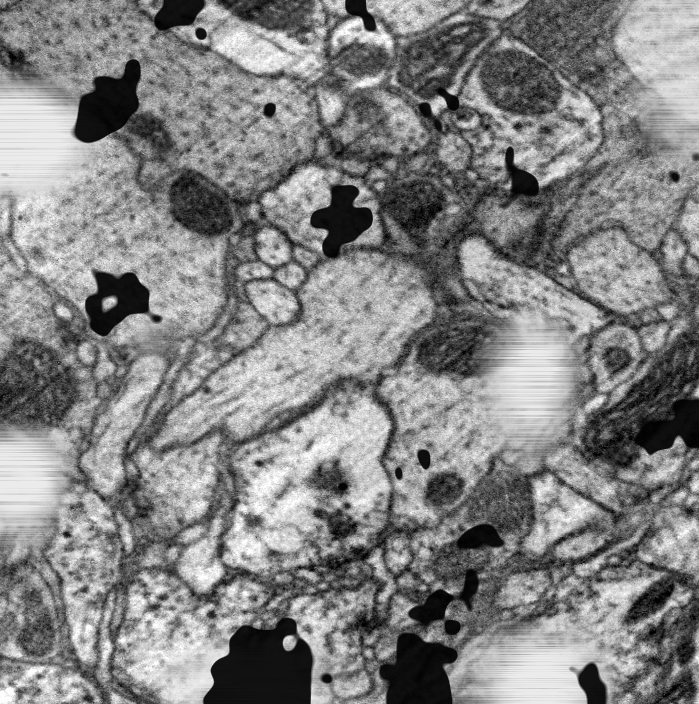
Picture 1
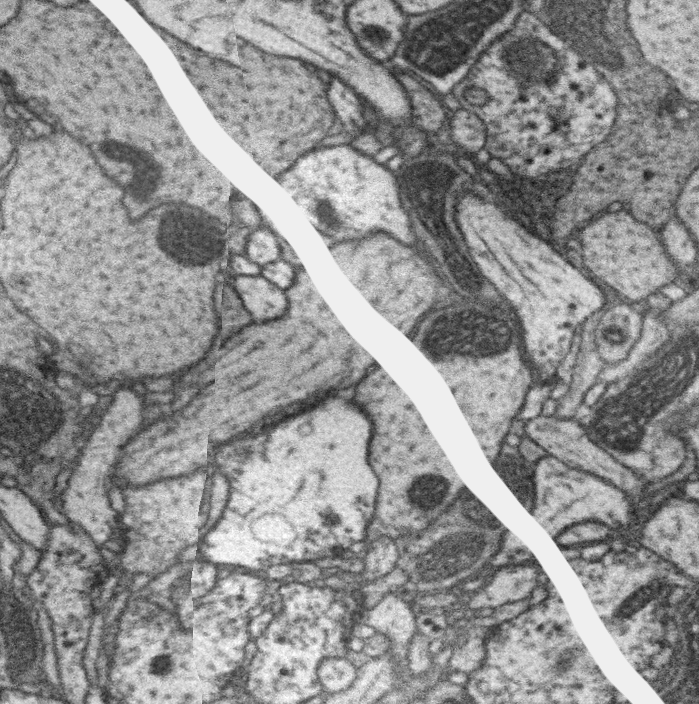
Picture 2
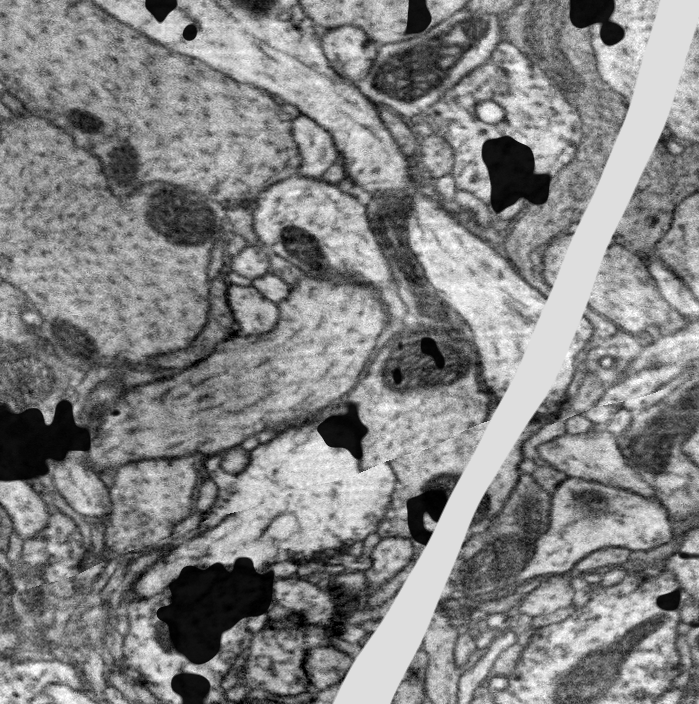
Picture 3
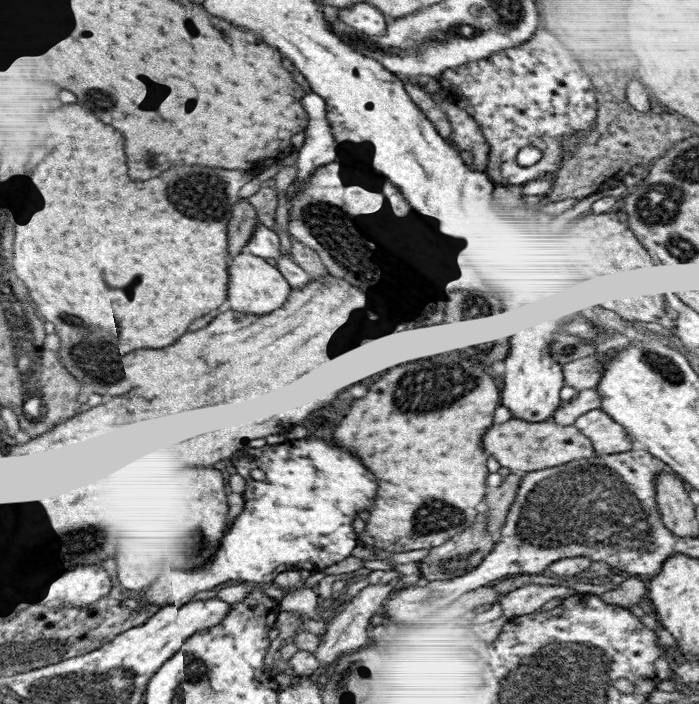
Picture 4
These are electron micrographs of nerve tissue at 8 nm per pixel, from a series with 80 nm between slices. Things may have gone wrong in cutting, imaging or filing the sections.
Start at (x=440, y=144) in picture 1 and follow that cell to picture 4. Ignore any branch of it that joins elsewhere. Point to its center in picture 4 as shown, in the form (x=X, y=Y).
(x=466, y=135)

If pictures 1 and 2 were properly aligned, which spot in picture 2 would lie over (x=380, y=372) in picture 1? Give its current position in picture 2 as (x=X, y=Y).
(x=366, y=368)

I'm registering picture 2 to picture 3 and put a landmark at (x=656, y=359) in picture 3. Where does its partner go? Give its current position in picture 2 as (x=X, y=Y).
(x=654, y=330)

